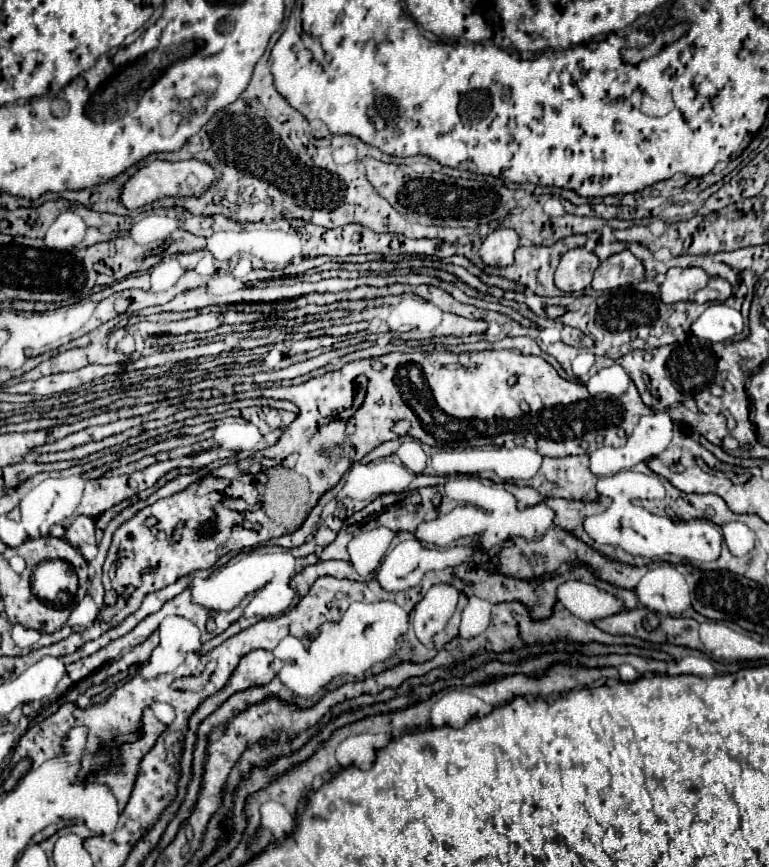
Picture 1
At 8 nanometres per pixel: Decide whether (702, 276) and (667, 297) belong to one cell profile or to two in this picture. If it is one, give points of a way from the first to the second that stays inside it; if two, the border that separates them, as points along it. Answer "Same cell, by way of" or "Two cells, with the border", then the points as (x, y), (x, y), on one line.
Same cell, by way of (670, 286)

